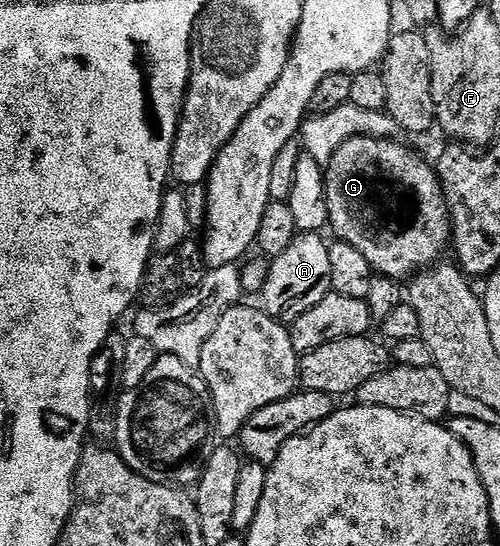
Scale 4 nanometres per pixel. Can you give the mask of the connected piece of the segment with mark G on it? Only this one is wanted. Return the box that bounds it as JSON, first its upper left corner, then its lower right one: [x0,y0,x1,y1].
[323,141,432,281]

